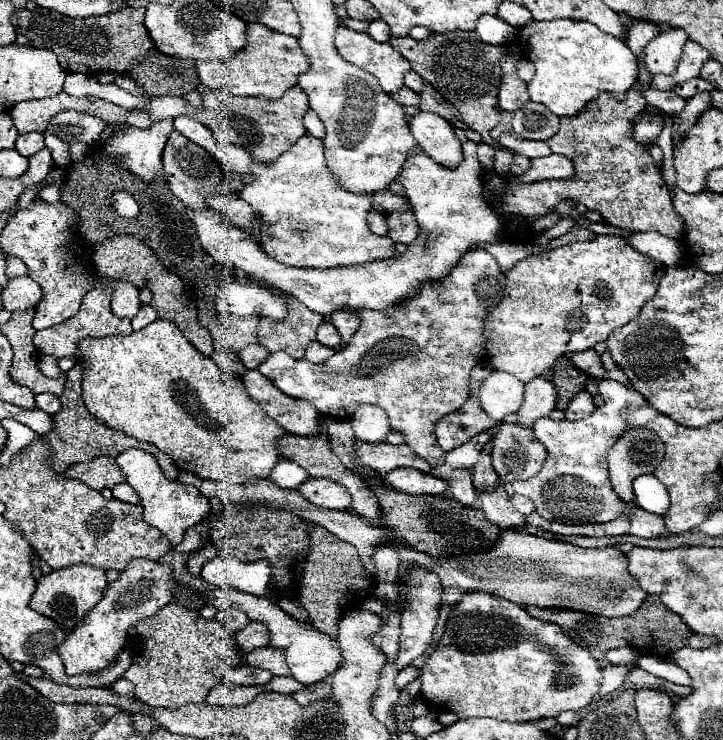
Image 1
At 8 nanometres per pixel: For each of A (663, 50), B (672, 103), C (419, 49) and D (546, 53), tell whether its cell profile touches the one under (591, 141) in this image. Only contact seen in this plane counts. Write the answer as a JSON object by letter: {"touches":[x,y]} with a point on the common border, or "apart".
{"A":{"touches":[642,56]},"B":{"touches":[643,95]},"C":{"touches":[500,173]},"D":{"touches":[611,93]}}

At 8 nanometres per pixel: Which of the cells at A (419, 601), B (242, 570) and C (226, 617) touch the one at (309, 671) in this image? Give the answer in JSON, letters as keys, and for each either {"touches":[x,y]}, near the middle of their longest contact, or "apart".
{"A":"apart","B":{"touches":[256,595]},"C":{"touches":[245,613]}}

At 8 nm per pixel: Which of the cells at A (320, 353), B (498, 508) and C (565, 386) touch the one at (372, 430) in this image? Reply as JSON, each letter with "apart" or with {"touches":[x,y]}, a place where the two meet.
{"A":"apart","B":"apart","C":"apart"}

